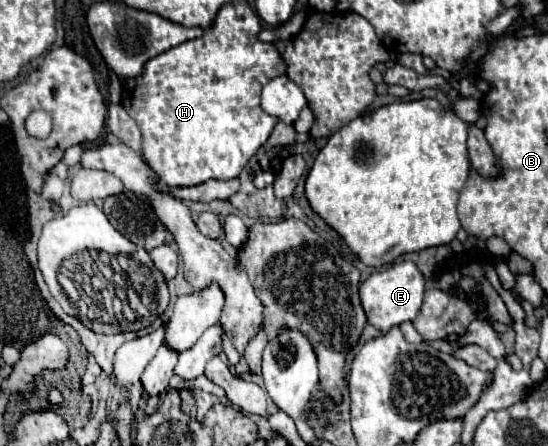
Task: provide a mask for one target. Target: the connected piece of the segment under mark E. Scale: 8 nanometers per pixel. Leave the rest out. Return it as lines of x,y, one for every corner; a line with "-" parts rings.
400,261
388,267
386,271
372,273
360,285
360,299
366,311
368,323
374,325
382,333
390,331
394,325
412,321
422,307
422,297
424,297
424,277
412,261

